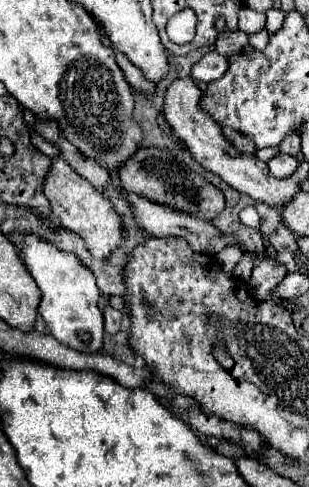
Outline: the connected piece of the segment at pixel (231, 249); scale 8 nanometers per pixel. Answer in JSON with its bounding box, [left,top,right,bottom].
[217,246,243,274]

